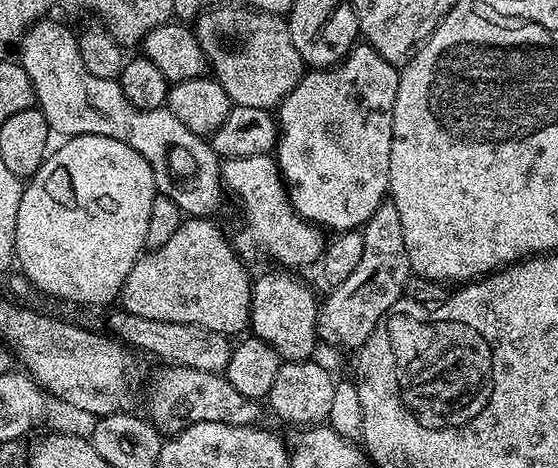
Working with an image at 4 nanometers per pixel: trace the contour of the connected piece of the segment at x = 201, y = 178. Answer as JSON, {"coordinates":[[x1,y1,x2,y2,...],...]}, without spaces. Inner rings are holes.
{"coordinates":[[45,18,37,22,24,35,18,45,18,63,26,70,30,82,34,86,36,104,41,114,46,118,49,129,56,132,60,138,70,136,105,136,114,138,118,142,126,142,130,150,138,150,142,158,150,166,154,174,156,191,159,195,169,196,179,207,181,213,192,218,208,218,220,208,220,203,226,197,224,180,220,177,222,167,221,157,216,155,211,143,205,137,194,134,190,126,182,126,173,112,167,107,156,109,140,109,134,106,126,98,126,94,120,88,119,80,107,80,106,78,94,78,86,66,82,66,82,54,78,50,76,41,77,33,71,32,64,24,59,24,53,18]]}

